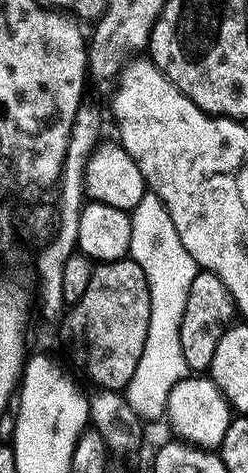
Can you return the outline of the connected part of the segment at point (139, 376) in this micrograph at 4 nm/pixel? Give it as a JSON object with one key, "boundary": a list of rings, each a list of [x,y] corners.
{"boundary":[[[145,192],[141,196],[141,204],[137,204],[130,215],[129,257],[141,264],[141,272],[145,272],[145,280],[149,284],[151,315],[145,348],[141,352],[141,360],[137,360],[137,372],[133,372],[133,380],[129,380],[125,397],[133,412],[144,423],[150,424],[166,415],[170,392],[179,381],[188,377],[185,356],[181,356],[181,316],[185,316],[189,288],[201,271],[193,256],[185,252],[185,244],[181,244],[181,236],[177,236],[177,228],[173,228],[173,220],[156,194]]]}

